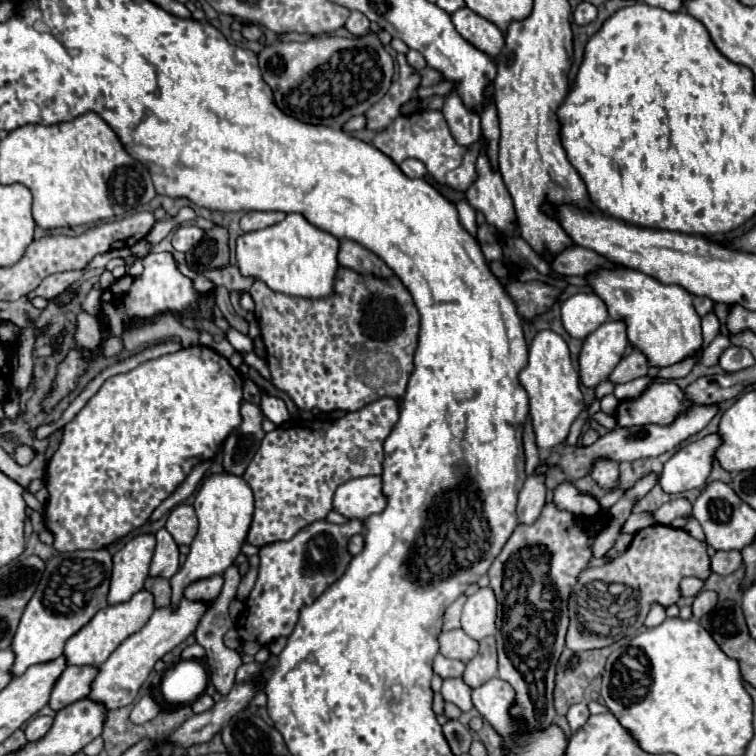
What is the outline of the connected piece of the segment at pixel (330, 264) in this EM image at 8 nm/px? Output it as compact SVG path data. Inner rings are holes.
M288 213L282 223L244 233L236 241L236 259L242 275L262 279L270 289L294 297L324 299L334 293L340 241L308 223L298 213Z

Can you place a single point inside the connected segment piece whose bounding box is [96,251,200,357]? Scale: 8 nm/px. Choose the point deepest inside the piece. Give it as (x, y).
(161, 288)

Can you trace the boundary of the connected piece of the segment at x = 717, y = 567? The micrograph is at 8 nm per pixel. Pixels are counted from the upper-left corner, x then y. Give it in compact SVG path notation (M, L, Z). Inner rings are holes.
M716 551L712 557L712 571L718 575L730 575L742 565L740 551Z

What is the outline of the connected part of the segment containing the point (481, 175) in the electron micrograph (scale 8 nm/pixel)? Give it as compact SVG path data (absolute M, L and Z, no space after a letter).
M482 151L482 155L478 157L478 179L466 191L466 201L476 211L482 211L486 221L502 235L518 235L518 231L514 231L516 213L512 197L502 181L502 175L498 171L492 171L486 151Z

